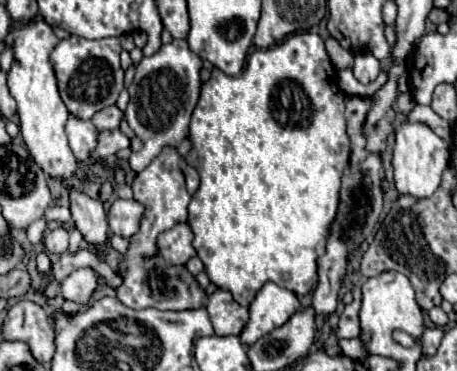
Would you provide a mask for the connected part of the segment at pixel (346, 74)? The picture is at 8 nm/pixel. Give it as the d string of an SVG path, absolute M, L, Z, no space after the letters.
M341 69L341 71L337 73L337 77L339 77L339 87L341 87L347 95L363 95L363 97L371 97L371 95L387 81L387 73L385 73L385 71L381 71L381 75L377 77L377 81L373 81L373 83L369 83L369 85L361 85L361 83L353 77L351 69Z

